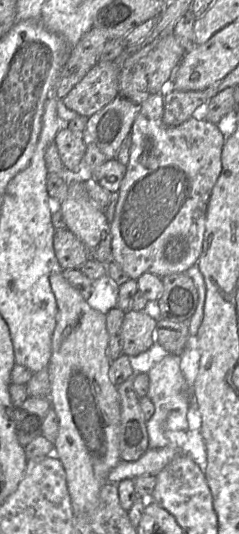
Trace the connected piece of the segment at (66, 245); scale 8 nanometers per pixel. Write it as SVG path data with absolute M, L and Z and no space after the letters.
M67 228L55 231L53 248L61 270L79 269L89 259L84 244Z

